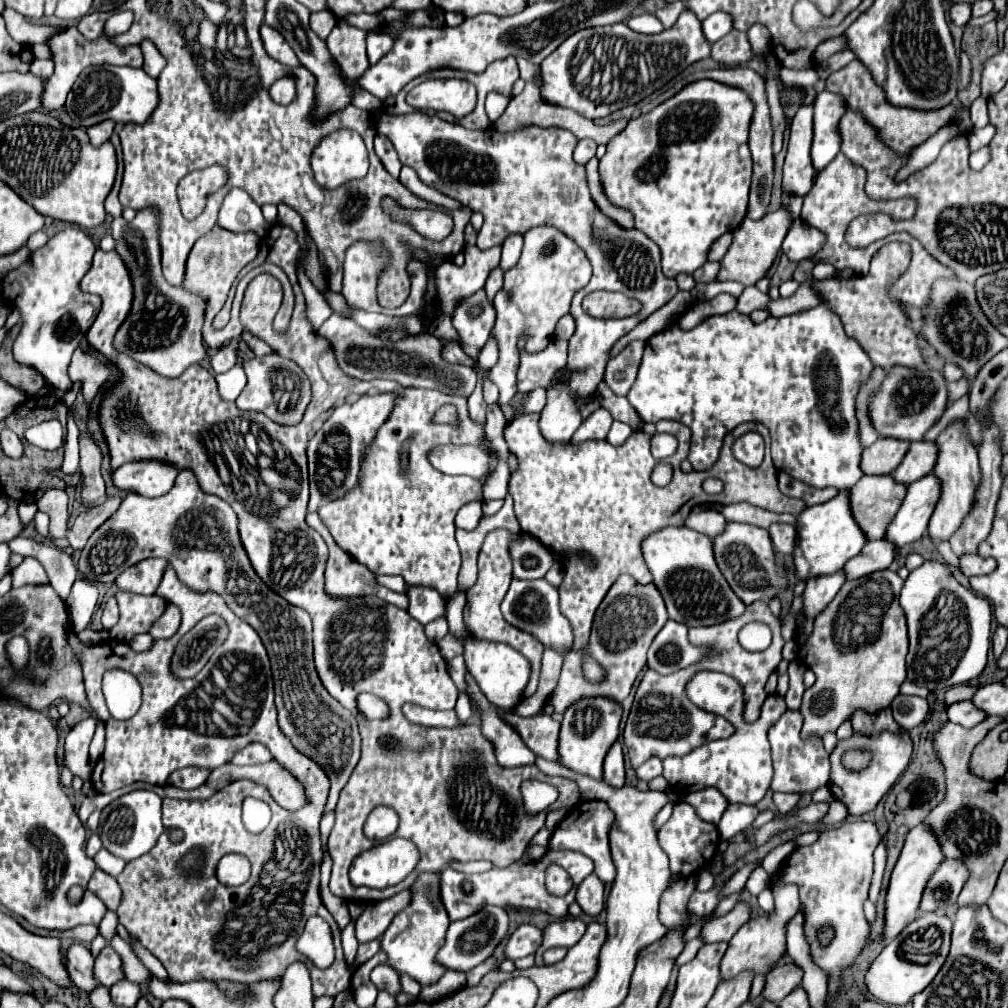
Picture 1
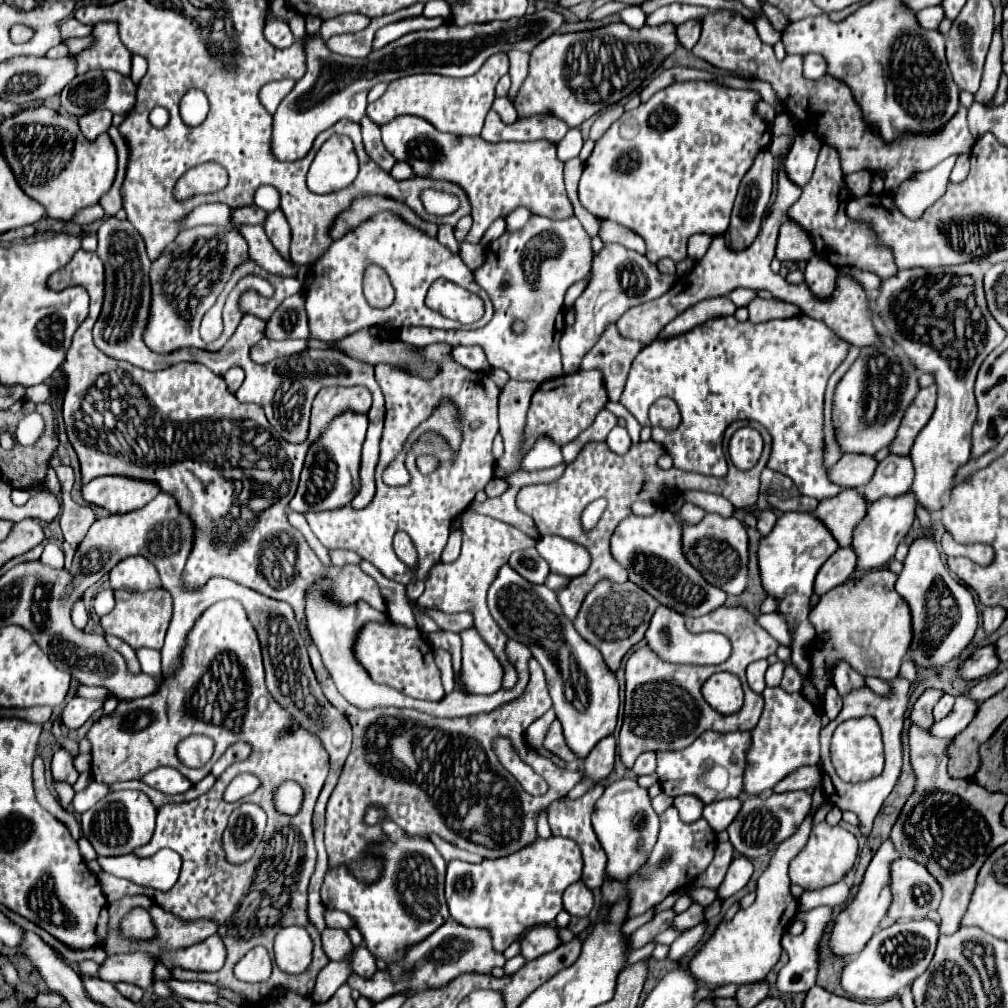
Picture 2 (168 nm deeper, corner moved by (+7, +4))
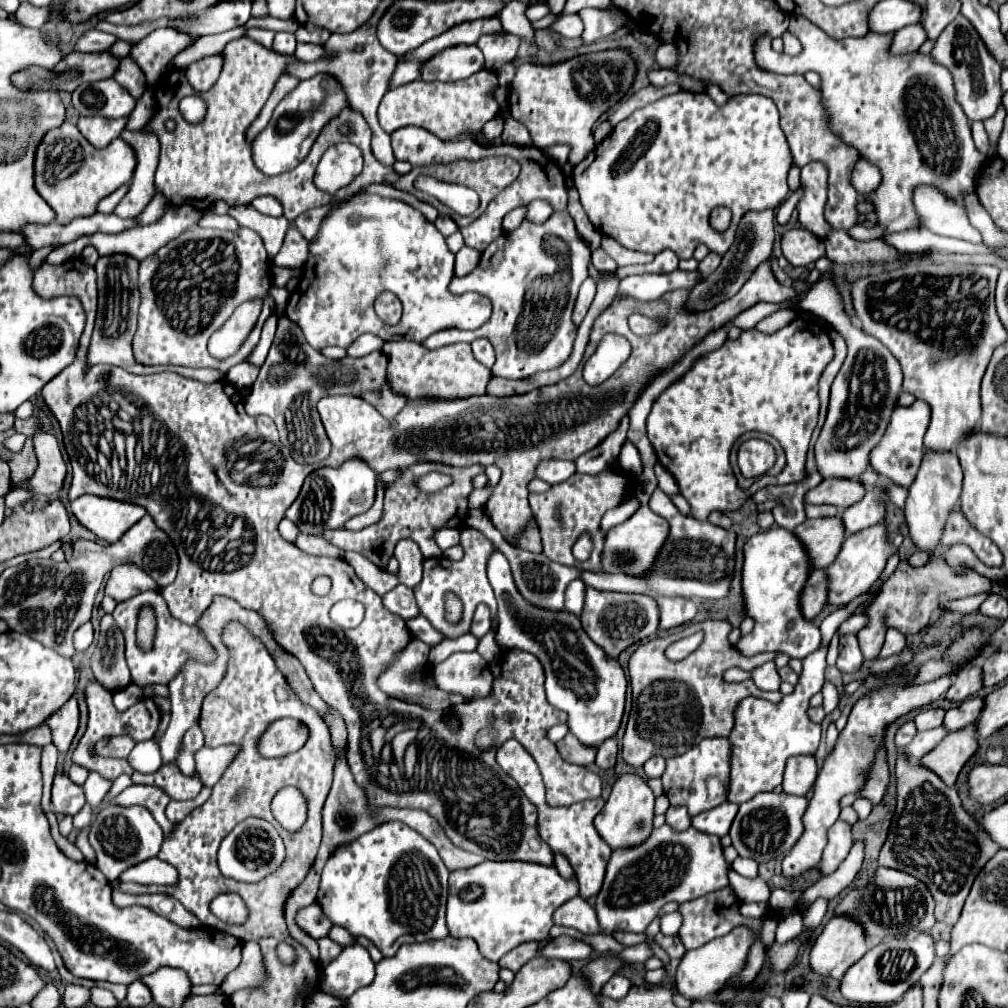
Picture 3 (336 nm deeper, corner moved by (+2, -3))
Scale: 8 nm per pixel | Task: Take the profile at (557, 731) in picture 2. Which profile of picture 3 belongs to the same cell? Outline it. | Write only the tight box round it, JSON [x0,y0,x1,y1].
[557,733,595,765]

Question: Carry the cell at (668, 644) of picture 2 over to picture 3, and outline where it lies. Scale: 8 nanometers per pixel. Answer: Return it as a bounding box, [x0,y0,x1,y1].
[657,597,697,631]

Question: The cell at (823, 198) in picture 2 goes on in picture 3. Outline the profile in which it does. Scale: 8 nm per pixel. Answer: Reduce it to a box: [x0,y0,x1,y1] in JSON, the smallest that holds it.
[797,163,831,239]

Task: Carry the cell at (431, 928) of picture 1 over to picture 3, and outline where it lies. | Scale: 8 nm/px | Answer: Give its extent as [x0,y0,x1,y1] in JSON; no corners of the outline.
[317,821,449,957]

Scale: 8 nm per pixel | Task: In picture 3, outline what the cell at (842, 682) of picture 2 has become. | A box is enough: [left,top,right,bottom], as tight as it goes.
[837,635,863,673]

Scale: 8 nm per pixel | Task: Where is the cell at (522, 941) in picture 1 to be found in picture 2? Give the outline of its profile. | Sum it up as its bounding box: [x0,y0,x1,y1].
[522,926,562,960]

